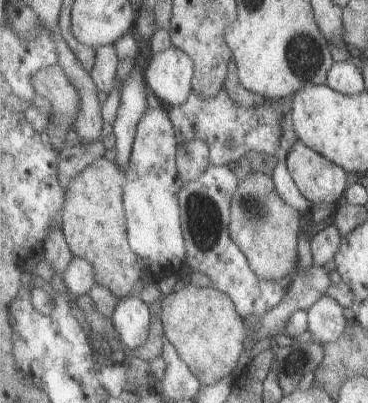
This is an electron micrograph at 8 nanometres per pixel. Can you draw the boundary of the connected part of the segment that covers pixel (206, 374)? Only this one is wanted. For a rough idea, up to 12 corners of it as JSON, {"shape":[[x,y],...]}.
{"shape":[[186,286],[167,296],[166,335],[216,385],[248,349],[229,293]]}

